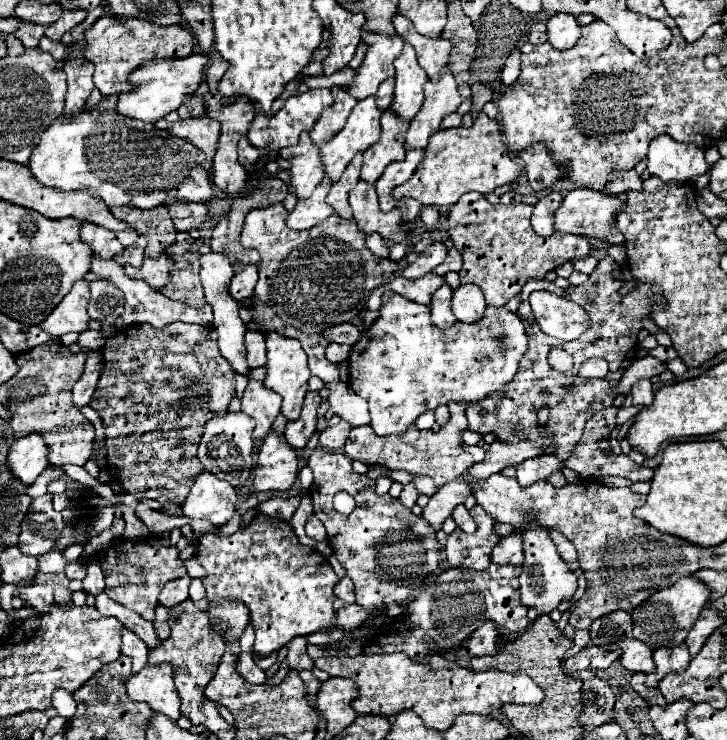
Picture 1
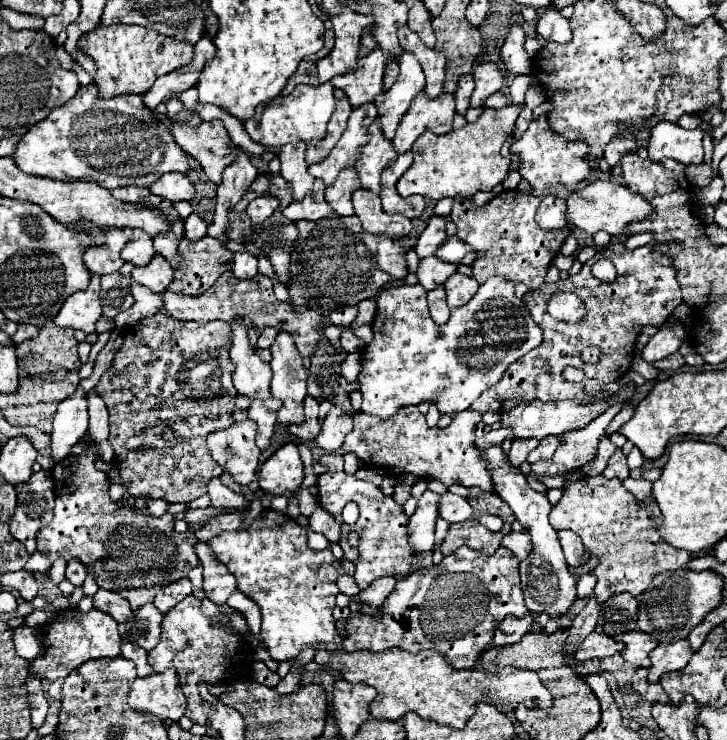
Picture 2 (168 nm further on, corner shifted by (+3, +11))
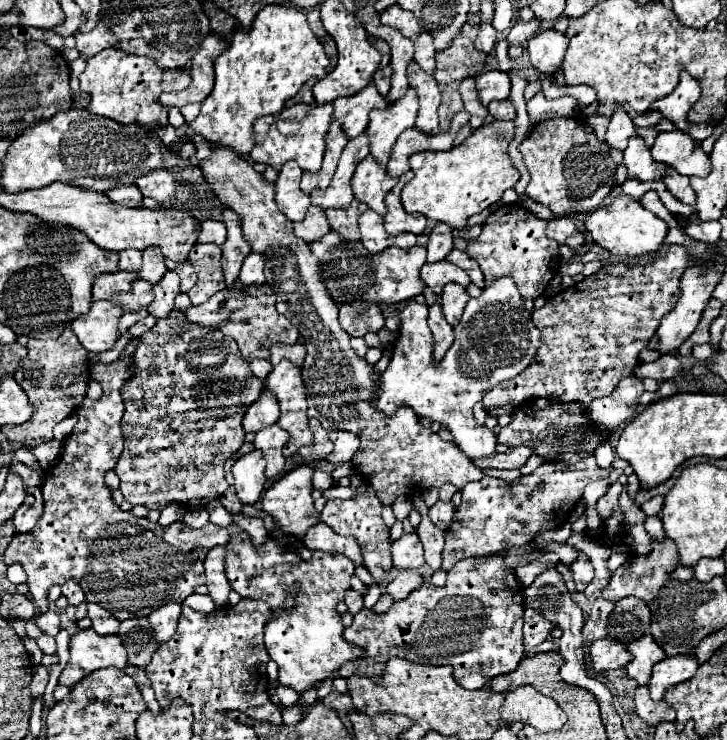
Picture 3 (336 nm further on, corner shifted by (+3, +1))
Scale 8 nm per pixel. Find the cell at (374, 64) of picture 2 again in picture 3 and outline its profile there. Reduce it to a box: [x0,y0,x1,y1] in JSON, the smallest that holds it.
[334,81,386,139]

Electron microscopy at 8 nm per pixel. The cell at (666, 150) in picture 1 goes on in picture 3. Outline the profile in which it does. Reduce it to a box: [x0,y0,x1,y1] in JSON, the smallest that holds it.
[652,129,710,177]

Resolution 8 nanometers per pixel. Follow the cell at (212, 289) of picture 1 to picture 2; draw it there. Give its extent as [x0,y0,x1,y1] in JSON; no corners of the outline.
[230,319,272,399]

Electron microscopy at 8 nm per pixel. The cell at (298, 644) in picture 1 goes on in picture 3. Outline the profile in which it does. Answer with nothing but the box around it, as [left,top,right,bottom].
[278,703,306,723]

